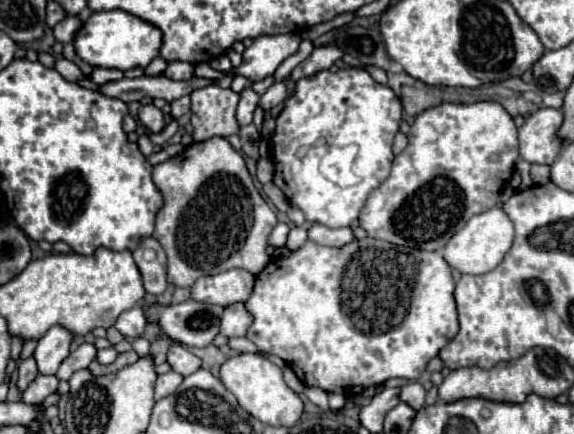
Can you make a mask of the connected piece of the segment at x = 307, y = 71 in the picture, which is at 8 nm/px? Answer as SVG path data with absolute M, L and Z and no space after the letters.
M335 45L315 49L303 63L299 63L299 65L293 69L293 73L291 73L289 81L287 81L287 95L293 93L295 83L297 83L299 79L303 79L303 77L313 77L313 75L317 75L319 71L329 69L341 55L343 55L343 53L341 53Z

